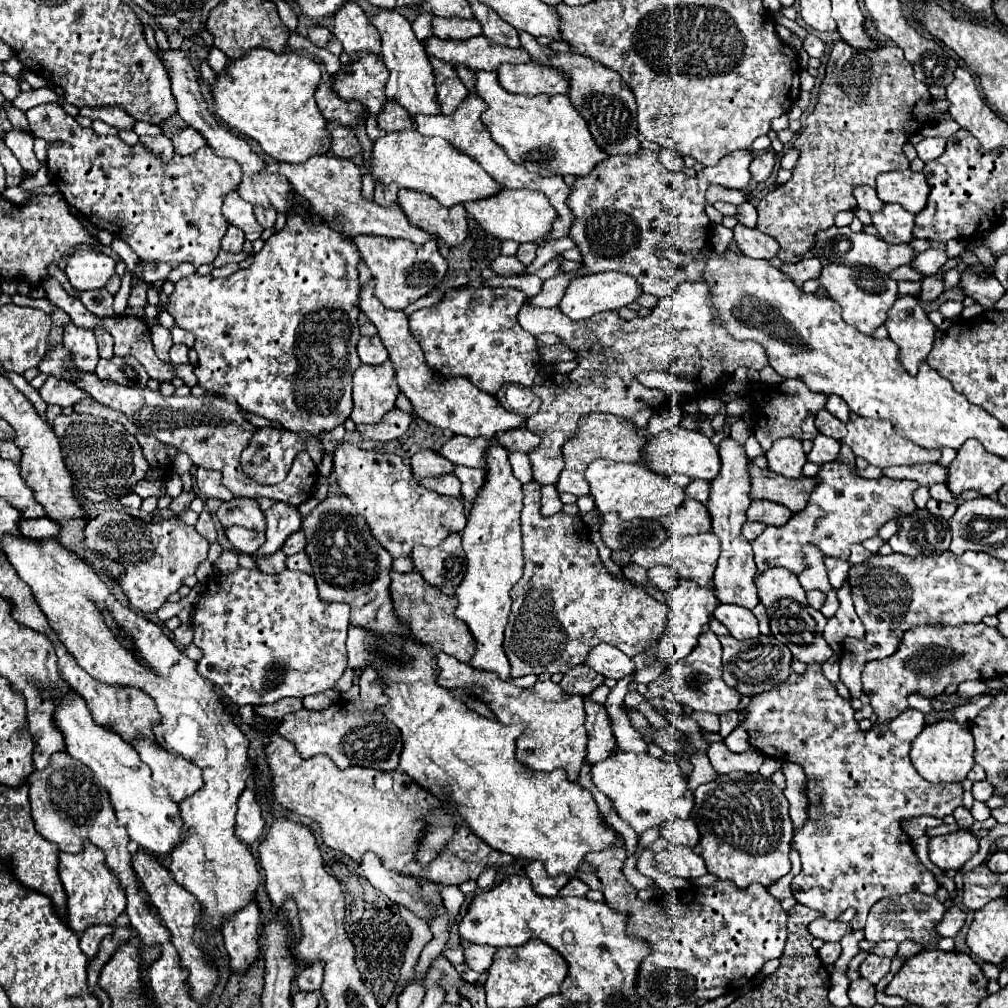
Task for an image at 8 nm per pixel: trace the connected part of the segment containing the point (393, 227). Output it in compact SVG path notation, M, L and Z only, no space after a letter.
M313 156L303 164L279 162L277 172L291 182L293 190L301 198L309 200L313 214L325 218L325 222L329 222L331 228L351 238L359 234L373 234L373 236L385 236L385 238L405 238L417 246L423 246L427 240L437 240L437 236L431 236L419 230L417 226L411 226L407 216L397 204L379 206L377 202L363 198L361 194L363 170L351 160L341 160L337 156Z

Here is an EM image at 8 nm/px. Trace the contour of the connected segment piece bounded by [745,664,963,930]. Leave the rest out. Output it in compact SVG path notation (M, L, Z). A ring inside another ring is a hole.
M821 664L807 666L803 674L791 672L789 676L791 676L791 678L787 678L787 680L785 680L783 684L779 684L777 688L769 690L769 692L763 692L763 694L751 696L751 702L749 702L749 706L747 706L745 730L747 730L747 734L749 734L749 744L751 744L755 750L759 750L761 754L765 754L765 756L769 756L769 758L781 758L781 760L791 760L791 762L801 764L801 768L803 768L803 772L805 772L805 778L807 778L807 800L809 800L809 810L807 810L807 814L809 814L809 818L807 818L805 826L795 832L793 842L791 842L793 848L801 854L801 864L803 864L801 872L799 872L799 874L793 878L793 882L791 882L793 898L795 898L797 902L813 908L813 910L823 912L823 916L825 916L827 920L839 918L839 914L841 914L845 908L853 906L853 908L857 910L857 914L855 914L853 920L851 920L851 928L853 928L853 930L861 930L861 928L865 926L869 908L871 908L877 900L881 900L881 898L885 898L885 896L909 894L909 892L921 892L921 894L929 894L929 896L933 896L933 894L937 892L939 884L937 884L935 876L933 876L933 874L919 862L919 858L915 856L913 846L911 846L911 840L909 840L907 834L901 830L901 822L907 820L907 818L923 816L923 814L925 814L925 816L935 816L935 818L943 818L943 816L947 816L947 814L953 814L953 810L955 810L957 806L961 806L963 788L961 788L961 784L931 784L931 782L925 782L925 780L917 774L917 770L913 770L913 764L911 764L911 758L909 758L909 750L911 750L911 744L913 744L913 740L917 738L917 734L921 734L921 730L925 728L925 716L923 716L919 710L909 708L909 710L901 712L893 722L889 722L889 724L885 724L885 726L873 726L869 732L861 732L861 730L859 730L859 724L857 724L855 718L853 718L855 710L853 710L851 702L845 700L845 698L841 698L841 696L837 694L837 690L831 686L831 682L823 676Z

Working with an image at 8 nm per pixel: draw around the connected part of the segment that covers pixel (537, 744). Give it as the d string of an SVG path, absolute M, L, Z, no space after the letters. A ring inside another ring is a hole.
M437 652L437 662L439 662L437 682L443 688L451 690L455 686L465 686L481 702L489 706L489 710L497 716L499 722L517 724L521 729L521 735L516 741L516 757L519 762L523 762L533 770L543 772L563 768L567 772L569 782L575 782L579 778L583 756L587 752L587 730L583 726L585 710L581 696L567 696L561 690L561 686L551 680L535 682L533 688L521 690L519 686L513 686L509 680L501 680L493 672L473 670L473 666L463 664L443 652Z

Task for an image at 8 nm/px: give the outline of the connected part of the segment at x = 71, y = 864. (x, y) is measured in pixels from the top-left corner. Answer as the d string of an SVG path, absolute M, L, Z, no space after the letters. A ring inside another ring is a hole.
M85 844L81 854L59 854L59 876L67 894L67 926L81 934L85 928L95 924L113 924L115 918L125 910L125 892L117 878L107 868L103 852L93 844Z

